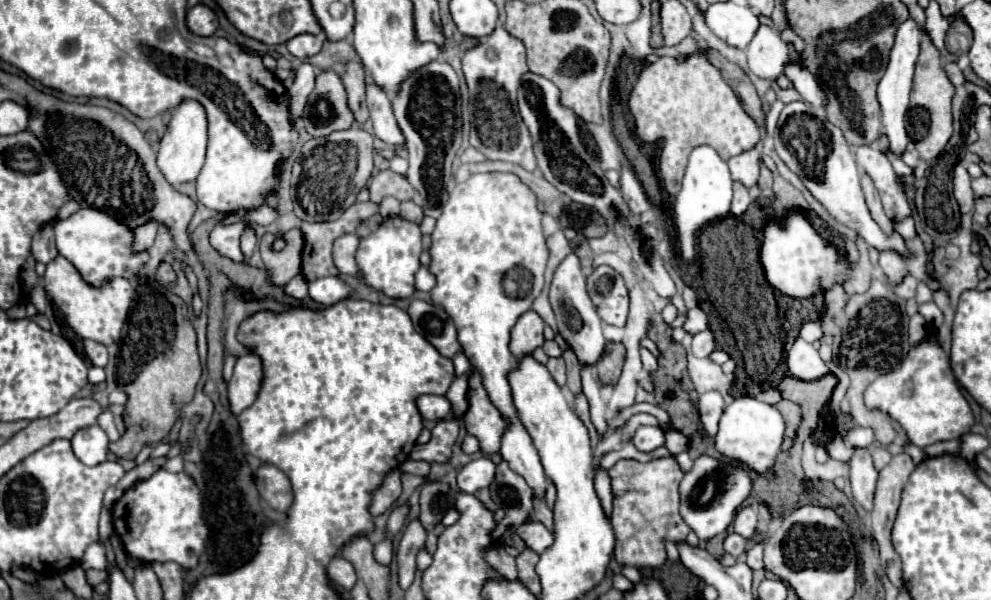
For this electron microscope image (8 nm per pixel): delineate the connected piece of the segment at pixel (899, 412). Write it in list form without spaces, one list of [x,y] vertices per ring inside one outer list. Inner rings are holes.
[[[932,336],[912,348],[898,370],[876,378],[866,388],[864,400],[868,408],[878,408],[896,420],[908,434],[908,440],[918,448],[926,448],[942,440],[956,440],[970,432],[974,424],[972,410],[956,386],[948,358]]]

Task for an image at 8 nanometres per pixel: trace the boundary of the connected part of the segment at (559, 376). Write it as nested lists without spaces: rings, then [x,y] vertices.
[[[550,358],[546,368],[548,368],[548,372],[552,374],[552,378],[556,380],[558,386],[566,384],[566,364],[564,364],[562,358]]]

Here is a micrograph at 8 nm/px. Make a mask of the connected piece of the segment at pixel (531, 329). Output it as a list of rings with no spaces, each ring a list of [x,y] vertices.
[[[532,310],[518,318],[516,326],[512,328],[512,340],[510,340],[510,352],[514,354],[516,360],[530,356],[536,348],[544,344],[542,328],[544,328],[542,318]]]

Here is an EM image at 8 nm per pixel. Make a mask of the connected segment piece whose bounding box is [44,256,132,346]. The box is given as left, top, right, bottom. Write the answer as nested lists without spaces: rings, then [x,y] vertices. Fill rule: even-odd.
[[[56,256],[48,266],[44,274],[44,290],[46,296],[58,306],[58,310],[64,314],[68,326],[80,336],[82,340],[94,340],[104,346],[114,344],[120,338],[122,326],[128,316],[130,300],[132,300],[132,284],[124,278],[108,280],[108,284],[102,284],[100,288],[92,288],[76,270],[72,262],[68,262],[64,256]]]

